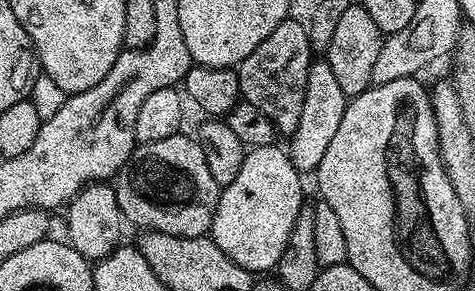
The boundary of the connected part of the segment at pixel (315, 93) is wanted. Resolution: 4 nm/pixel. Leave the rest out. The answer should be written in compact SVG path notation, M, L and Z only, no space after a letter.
M313 59L308 66L308 85L306 98L302 102L302 118L298 118L298 126L290 133L289 140L292 141L286 144L286 151L297 172L315 173L316 167L326 155L326 149L330 147L330 142L334 139L334 133L338 131L348 102L349 97L344 94L342 87L338 86L338 81L334 78L327 59Z

